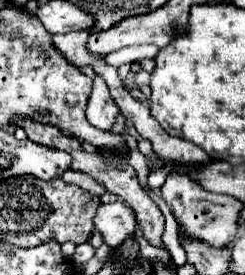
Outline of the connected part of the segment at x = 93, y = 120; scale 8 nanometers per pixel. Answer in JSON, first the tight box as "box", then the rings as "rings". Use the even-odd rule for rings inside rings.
{"box":[85,75,119,129],"rings":[[[99,75],[93,77],[93,89],[89,95],[85,115],[87,115],[87,121],[97,129],[111,129],[111,125],[115,123],[115,117],[119,115],[119,107],[115,105],[115,101],[111,101],[109,89],[103,77]]]}

